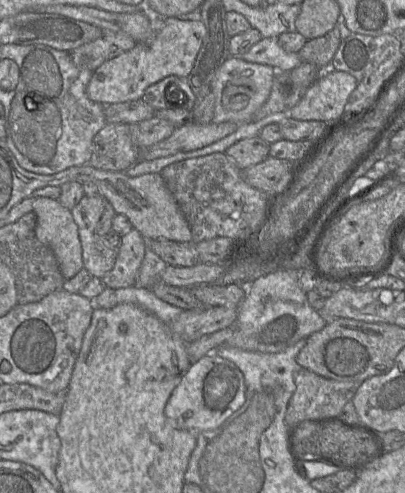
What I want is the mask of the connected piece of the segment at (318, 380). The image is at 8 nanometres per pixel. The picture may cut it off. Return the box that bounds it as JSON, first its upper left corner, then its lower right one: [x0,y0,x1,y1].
[285,368,362,431]

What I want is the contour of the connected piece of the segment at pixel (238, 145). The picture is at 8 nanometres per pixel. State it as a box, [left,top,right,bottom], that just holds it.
[225,136,269,170]

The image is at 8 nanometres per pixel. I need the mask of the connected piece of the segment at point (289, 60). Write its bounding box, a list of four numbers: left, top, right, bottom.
[236,38,302,72]

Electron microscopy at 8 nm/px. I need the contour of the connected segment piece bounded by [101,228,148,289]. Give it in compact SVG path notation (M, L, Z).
M133 228L121 236L113 268L103 278L107 288L119 289L134 286L138 281L139 270L145 255L146 240Z

